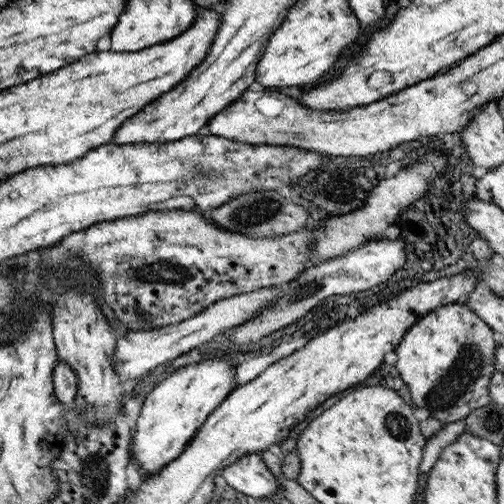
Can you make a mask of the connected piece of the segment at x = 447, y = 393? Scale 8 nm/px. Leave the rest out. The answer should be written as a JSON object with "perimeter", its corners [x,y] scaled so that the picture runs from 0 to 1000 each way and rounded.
{"perimeter":[[[907,597],[851,619],[806,657],[784,690],[786,734],[810,764],[823,810],[843,810],[857,827],[881,841],[899,839],[925,829],[938,813],[976,798],[970,762],[982,736],[984,685],[986,663],[974,647],[917,597]]]}

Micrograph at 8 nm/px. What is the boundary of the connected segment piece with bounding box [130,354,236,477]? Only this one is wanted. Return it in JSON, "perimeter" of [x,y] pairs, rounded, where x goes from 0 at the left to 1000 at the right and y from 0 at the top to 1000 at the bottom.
{"perimeter":[[[417,702],[403,716],[369,724],[365,730],[335,740],[329,752],[317,756],[304,774],[286,786],[274,806],[278,823],[272,829],[266,883],[258,883],[258,905],[268,903],[274,909],[280,944],[312,942],[312,937],[317,937],[329,921],[349,911],[373,889],[373,879],[397,853],[409,829],[468,768],[462,748],[464,734],[466,724],[452,708],[431,708]]]}

